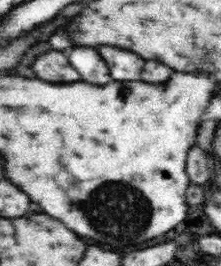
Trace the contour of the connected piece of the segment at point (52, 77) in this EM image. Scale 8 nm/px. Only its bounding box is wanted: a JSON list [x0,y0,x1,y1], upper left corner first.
[32,51,80,83]

